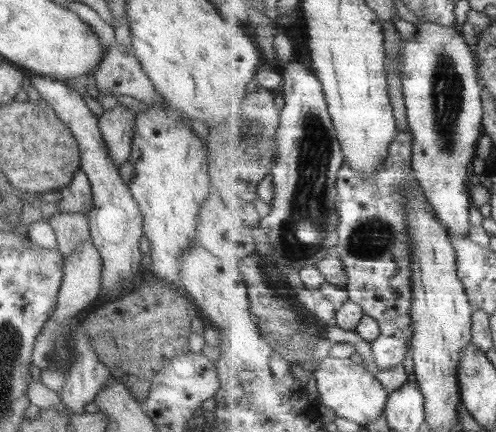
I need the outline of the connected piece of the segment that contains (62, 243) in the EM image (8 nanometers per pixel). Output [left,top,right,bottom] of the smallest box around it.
[47,212,90,257]

